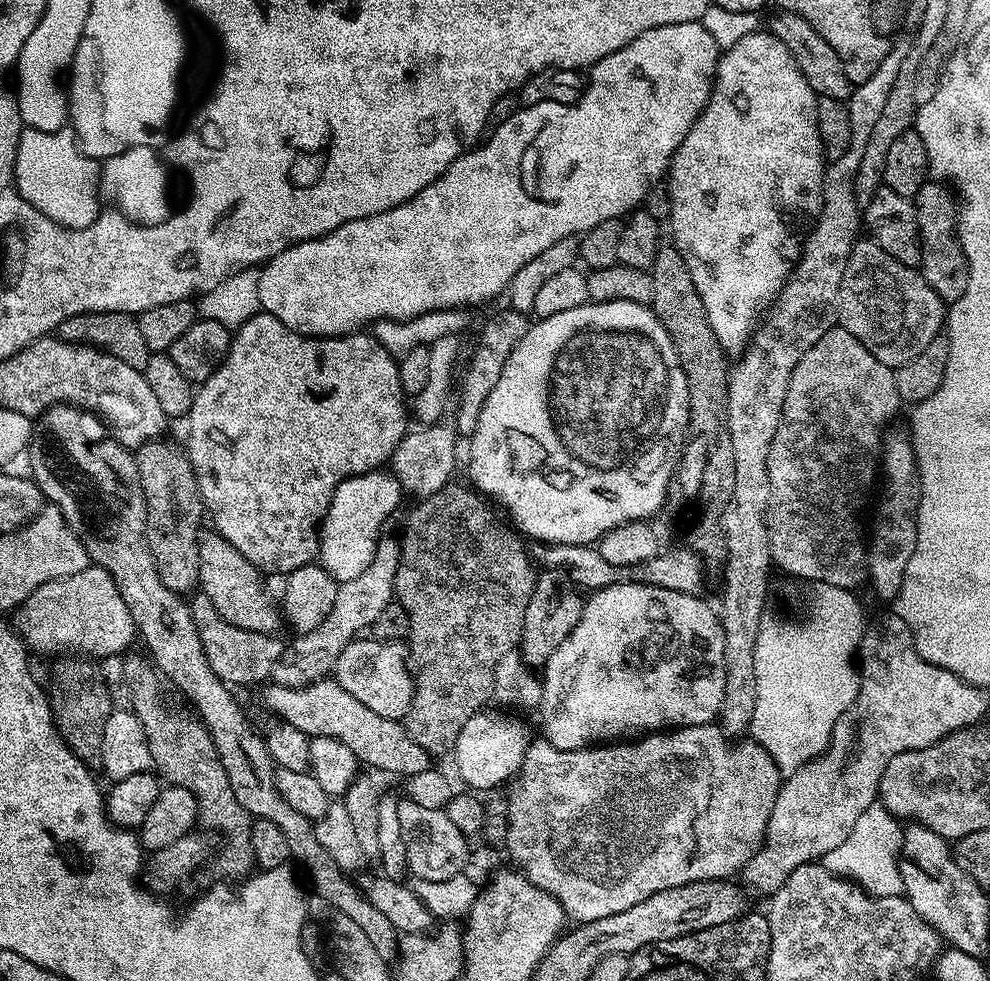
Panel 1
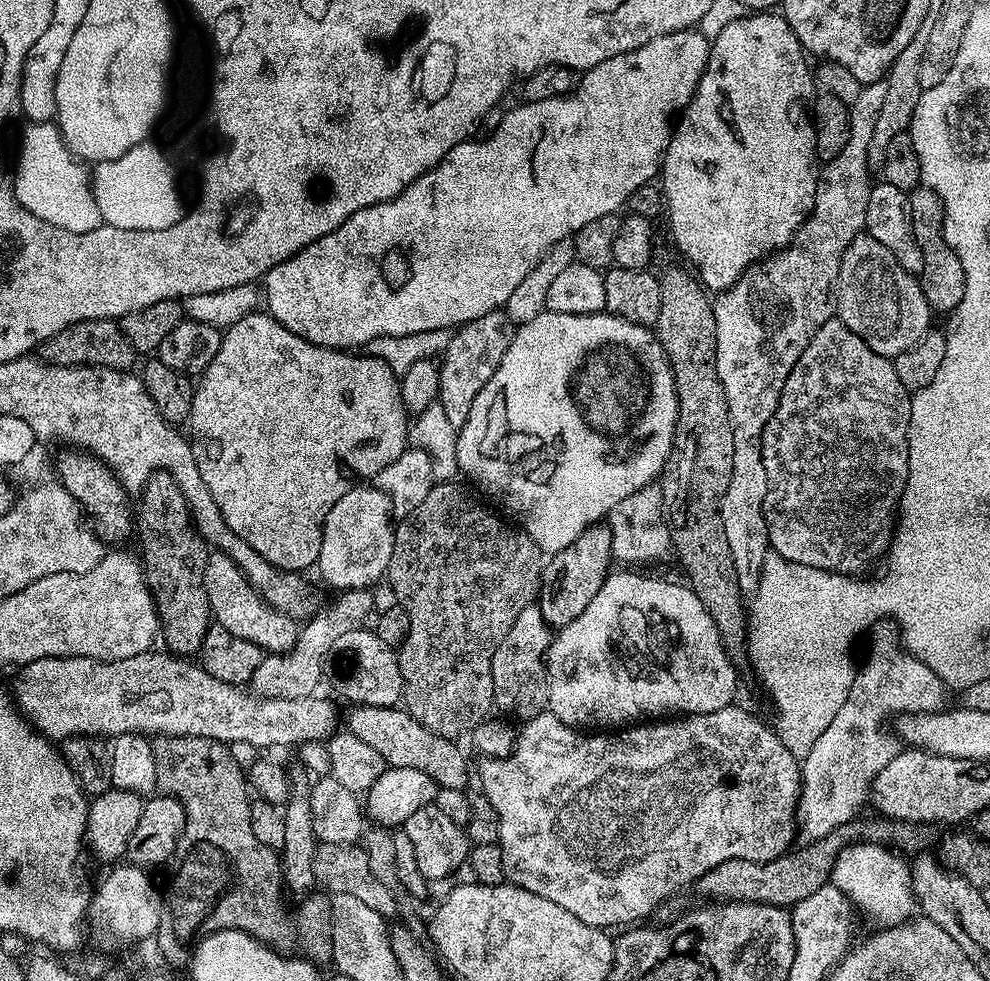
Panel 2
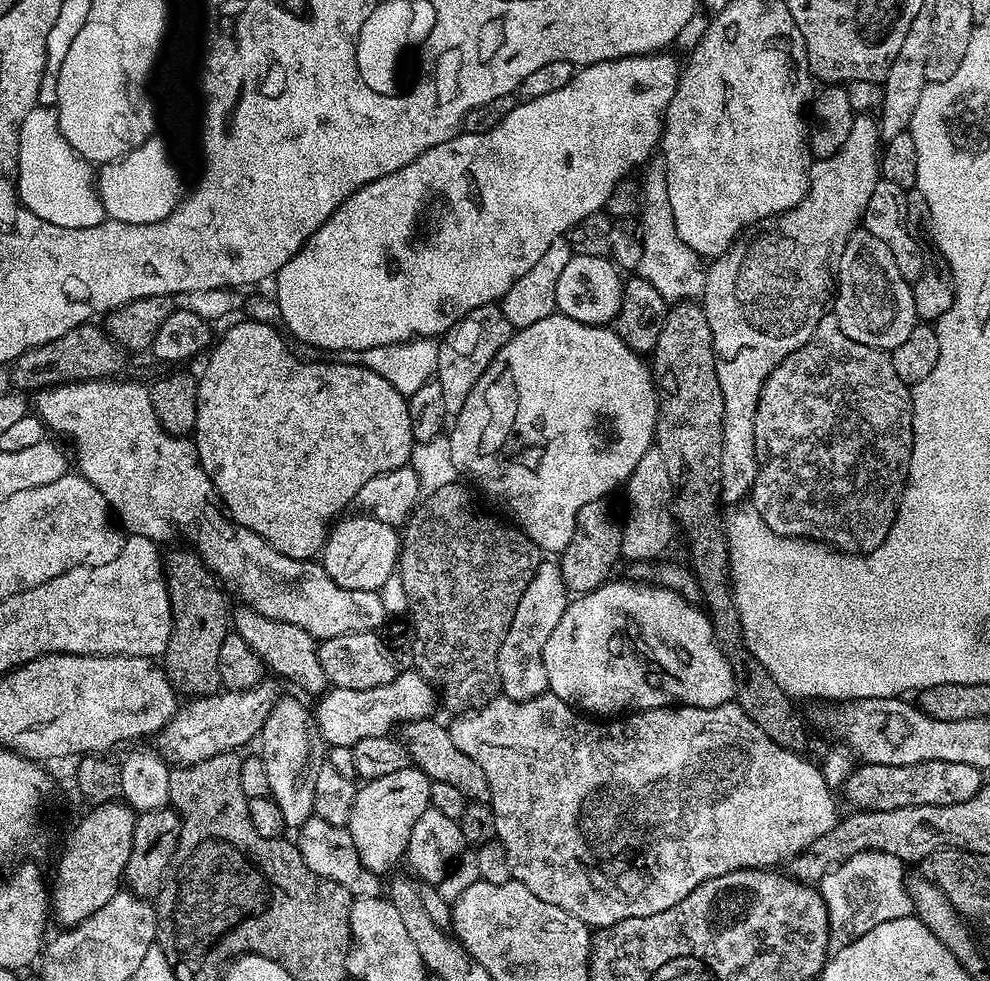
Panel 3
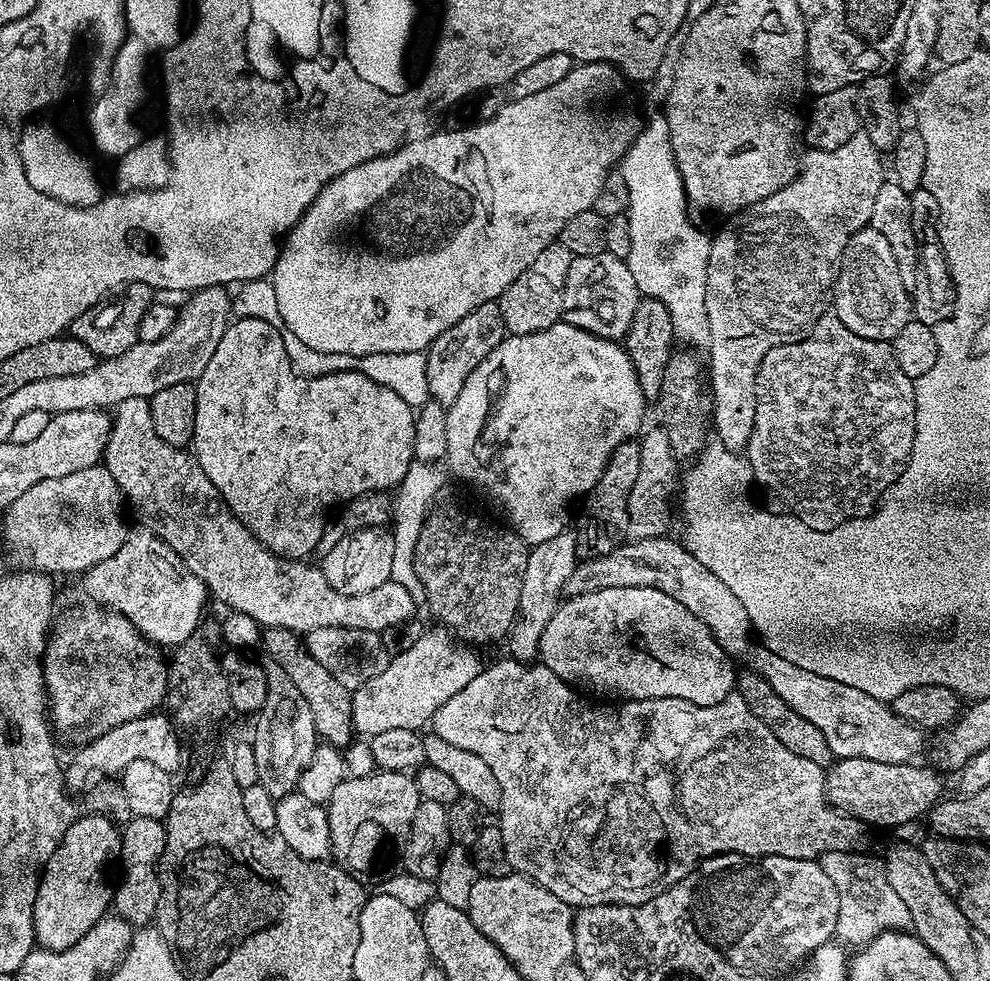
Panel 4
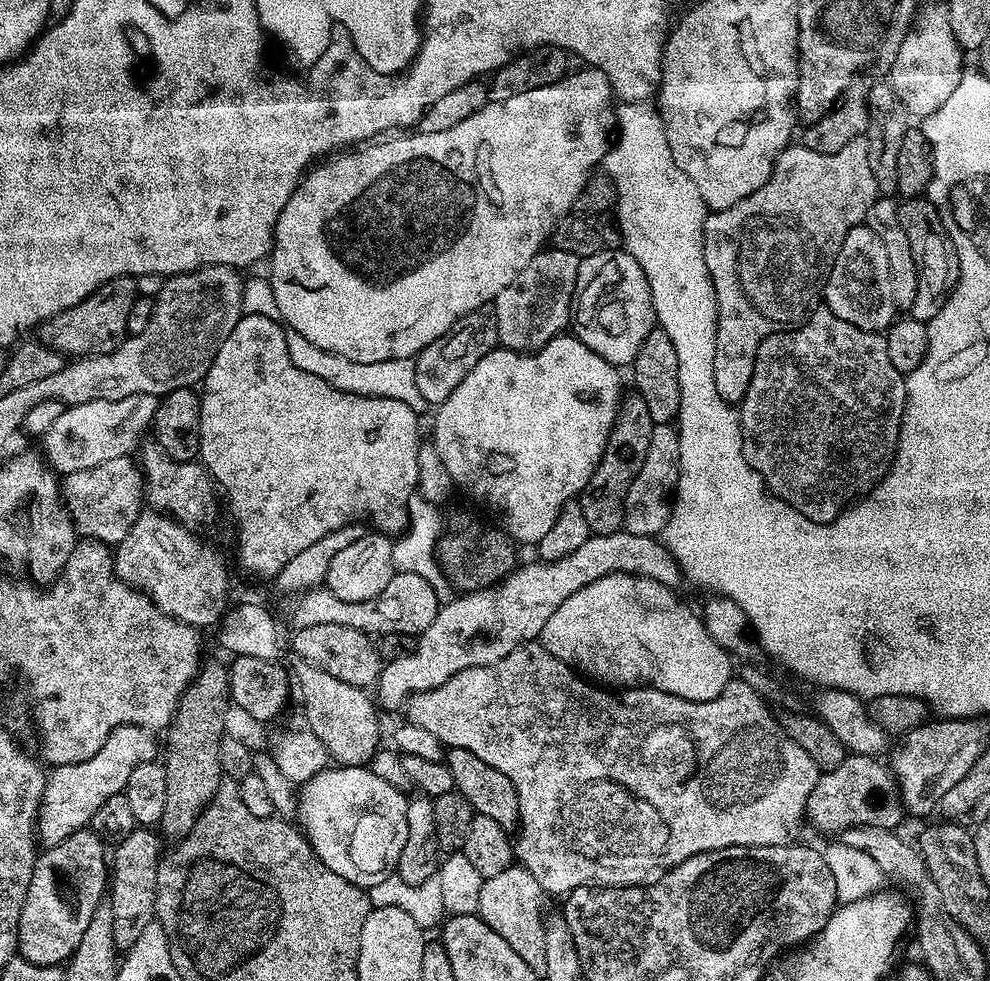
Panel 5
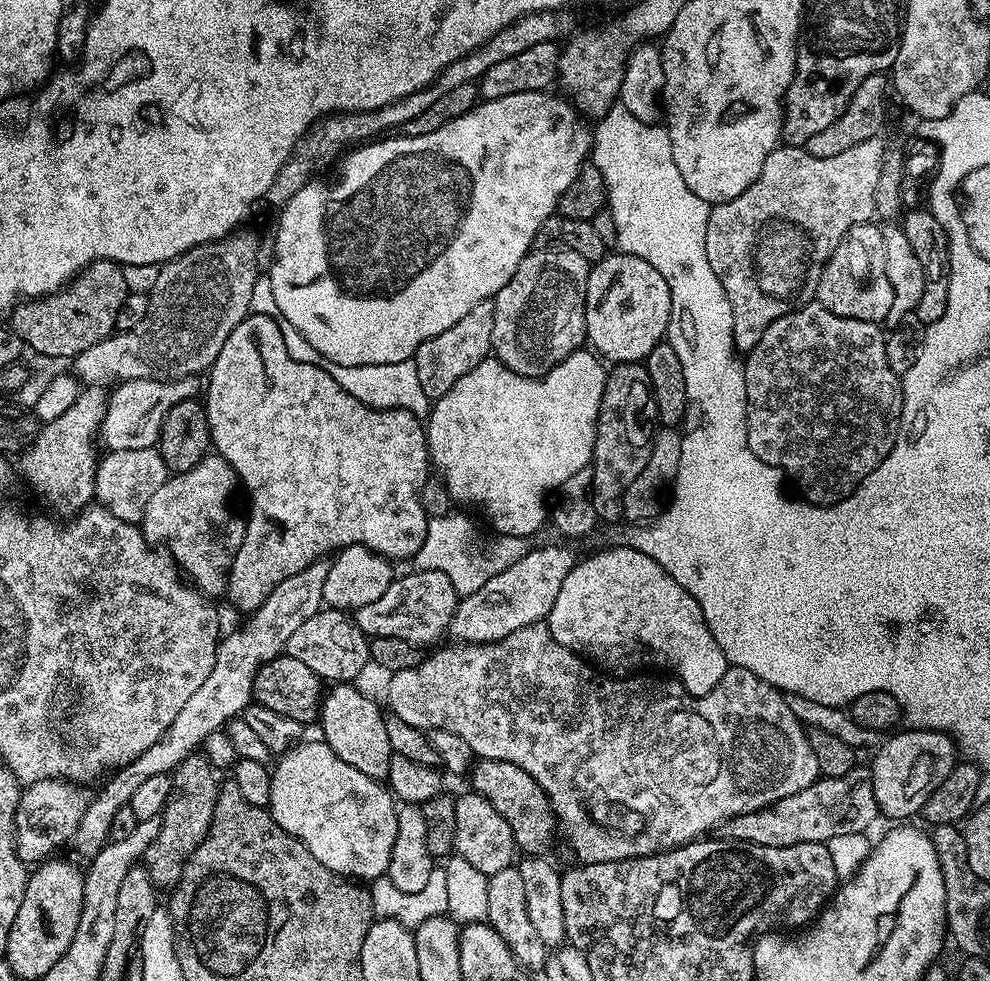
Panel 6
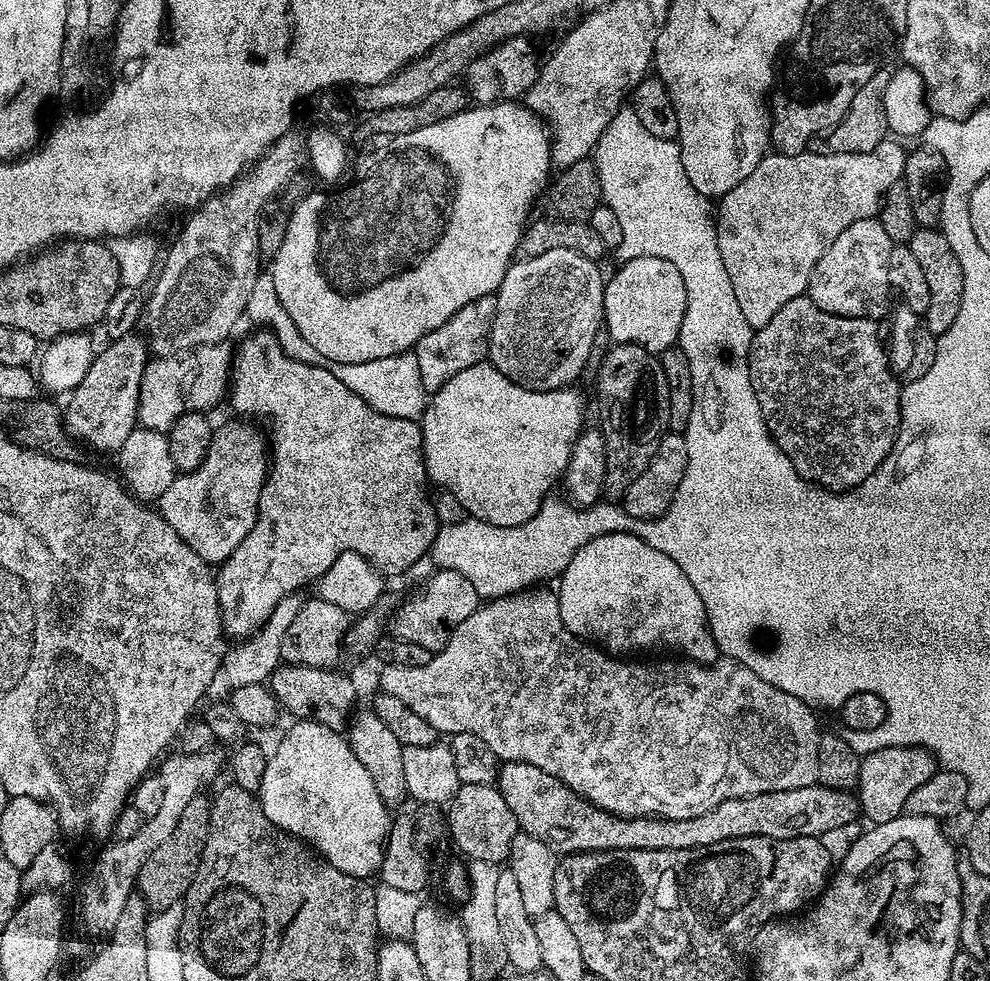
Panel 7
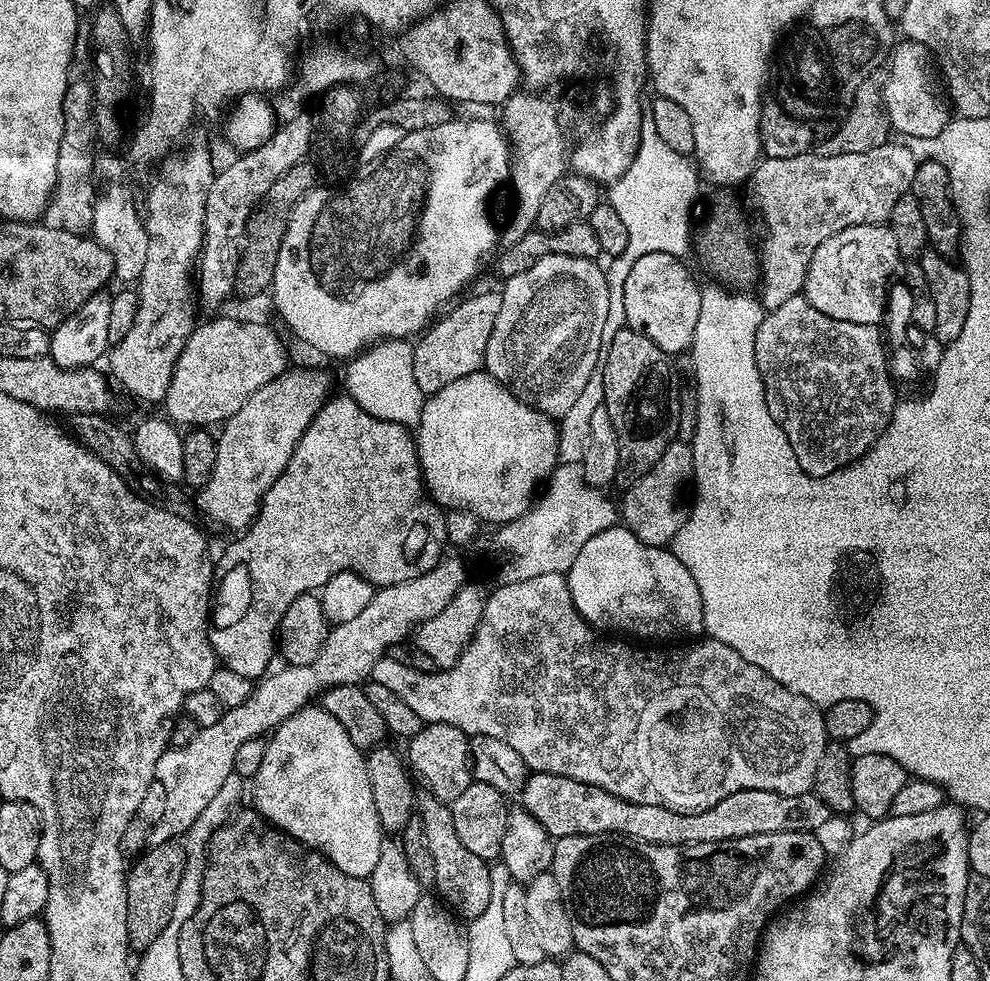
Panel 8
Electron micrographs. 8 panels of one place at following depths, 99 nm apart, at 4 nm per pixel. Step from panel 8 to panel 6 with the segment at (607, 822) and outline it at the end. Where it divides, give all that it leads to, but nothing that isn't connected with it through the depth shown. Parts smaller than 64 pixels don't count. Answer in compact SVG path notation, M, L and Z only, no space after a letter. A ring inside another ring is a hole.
M477 759L470 769L471 776L471 791L486 798L486 801L506 818L507 825L513 830L517 849L521 853L524 851L524 854L543 853L544 840L551 838L552 831L554 833L557 831L558 821L542 786L538 786L534 778L530 778L526 770L522 770L522 766L514 766L514 762L501 760ZM857 766L841 776L824 776L815 780L813 784L806 786L806 790L798 790L798 794L790 794L790 798L782 798L778 802L767 804L757 812L738 814L734 819L720 825L718 832L721 837L738 842L750 842L758 846L794 846L806 842L822 844L842 834L867 833L868 827L878 820L879 816L880 807L874 796L871 771L867 767Z

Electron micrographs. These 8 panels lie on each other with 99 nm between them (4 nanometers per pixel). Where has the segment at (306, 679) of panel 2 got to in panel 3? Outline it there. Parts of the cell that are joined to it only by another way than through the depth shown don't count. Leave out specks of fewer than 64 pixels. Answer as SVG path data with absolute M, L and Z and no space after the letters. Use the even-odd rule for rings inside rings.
M265 678L260 681L258 686L254 686L250 690L242 690L241 692L220 690L211 696L193 699L191 702L188 702L190 704L186 705L185 708L183 705L176 715L172 717L172 723L167 724L159 733L159 751L169 765L183 766L185 764L193 764L194 762L206 762L206 758L214 758L214 754L241 750L240 748L246 747L251 740L253 743L259 737L270 710L276 705L277 700L282 695L282 689L279 686L281 687L275 679Z

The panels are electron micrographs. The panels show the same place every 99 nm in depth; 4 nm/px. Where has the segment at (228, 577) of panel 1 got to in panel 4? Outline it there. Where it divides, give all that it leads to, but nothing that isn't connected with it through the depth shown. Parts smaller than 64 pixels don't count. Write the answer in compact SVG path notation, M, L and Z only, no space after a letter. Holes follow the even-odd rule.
M264 628L262 644L268 647L268 652L272 655L271 659L279 664L282 670L286 670L286 674L294 682L294 686L298 686L298 690L302 690L302 698L306 698L306 702L310 706L310 714L314 714L317 737L329 745L351 745L354 729L352 726L352 697L349 689L344 688L342 682L338 682L338 678L334 678L330 674L330 670L326 670L326 666L314 662L314 658L297 633L285 628Z

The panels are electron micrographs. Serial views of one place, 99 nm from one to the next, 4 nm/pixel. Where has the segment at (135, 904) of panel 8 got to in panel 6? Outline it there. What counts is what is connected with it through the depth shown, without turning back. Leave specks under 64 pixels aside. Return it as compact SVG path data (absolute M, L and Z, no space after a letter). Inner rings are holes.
M203 754L188 756L176 767L174 771L175 795L164 807L162 817L159 819L158 838L154 838L154 842L150 842L142 861L143 867L148 869L150 878L155 882L157 889L171 890L176 887L176 883L182 878L182 870L186 866L186 862L192 857L198 845L206 838L206 834L210 830L210 822L214 818L214 806L218 802L218 794L220 793L220 784L218 779L216 780L216 776L218 776L217 769L213 768Z

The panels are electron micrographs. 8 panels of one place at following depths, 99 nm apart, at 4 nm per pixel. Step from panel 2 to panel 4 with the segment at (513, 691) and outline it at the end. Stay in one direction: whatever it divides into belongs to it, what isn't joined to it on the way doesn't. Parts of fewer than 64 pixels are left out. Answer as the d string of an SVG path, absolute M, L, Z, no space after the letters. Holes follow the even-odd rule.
M565 530L546 542L540 542L529 549L526 562L526 574L523 575L522 592L519 595L517 620L508 634L509 655L521 662L528 662L537 657L541 634L545 632L546 623L556 612L560 602L560 593L570 574L575 570L578 557L577 535Z

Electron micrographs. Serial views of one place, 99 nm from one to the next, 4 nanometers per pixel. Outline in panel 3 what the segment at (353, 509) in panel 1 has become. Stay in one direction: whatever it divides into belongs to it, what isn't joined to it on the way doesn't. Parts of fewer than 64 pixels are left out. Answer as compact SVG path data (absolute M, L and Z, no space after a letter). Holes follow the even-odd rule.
M345 515L331 525L328 539L322 549L322 563L326 574L330 574L330 578L334 578L338 586L346 586L346 590L375 592L383 589L383 584L391 576L393 579L397 571L401 533L379 520L376 515L351 515Z

